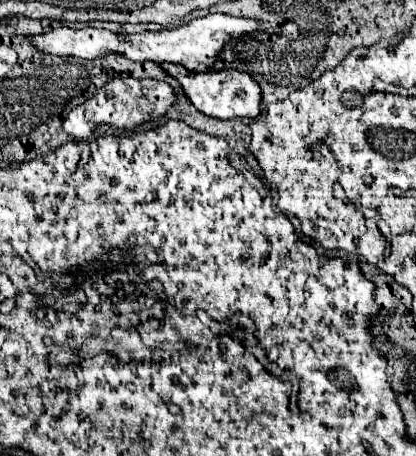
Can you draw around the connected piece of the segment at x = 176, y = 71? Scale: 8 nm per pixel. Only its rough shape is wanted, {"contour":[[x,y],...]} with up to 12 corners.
{"contour":[[162,69],[208,117],[258,117],[260,87],[236,69]]}

